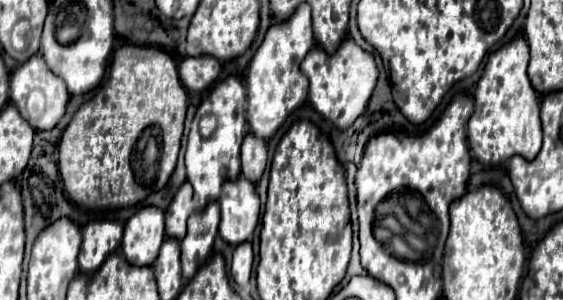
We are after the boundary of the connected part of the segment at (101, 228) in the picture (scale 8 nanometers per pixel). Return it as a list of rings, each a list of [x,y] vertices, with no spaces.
[[[90,222],[82,228],[82,250],[78,256],[82,274],[96,272],[104,260],[118,250],[122,228],[120,222]]]

